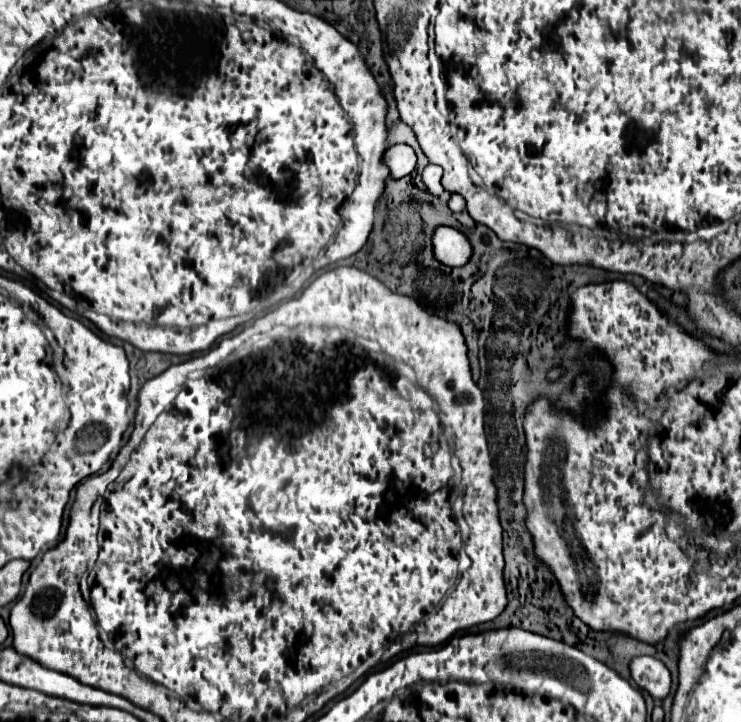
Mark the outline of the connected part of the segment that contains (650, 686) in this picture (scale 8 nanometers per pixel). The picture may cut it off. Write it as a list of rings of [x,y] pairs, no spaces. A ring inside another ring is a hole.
[[[634,656],[630,662],[630,672],[634,682],[650,692],[652,698],[662,700],[670,692],[670,672],[654,656]]]

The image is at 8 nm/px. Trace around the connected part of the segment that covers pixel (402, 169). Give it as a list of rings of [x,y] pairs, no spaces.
[[[406,144],[390,146],[384,152],[382,160],[384,160],[382,164],[390,170],[390,176],[392,178],[404,178],[404,176],[408,176],[416,168],[416,154]]]

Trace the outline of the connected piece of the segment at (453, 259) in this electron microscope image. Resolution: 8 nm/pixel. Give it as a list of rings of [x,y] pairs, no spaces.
[[[438,226],[432,234],[432,248],[436,260],[448,266],[464,266],[472,254],[468,238],[450,226]]]

